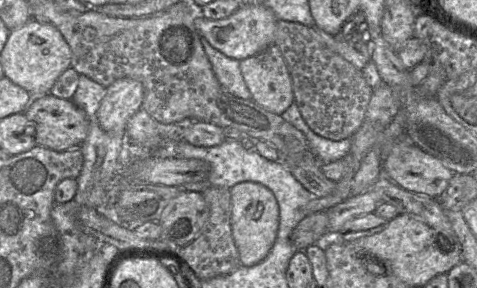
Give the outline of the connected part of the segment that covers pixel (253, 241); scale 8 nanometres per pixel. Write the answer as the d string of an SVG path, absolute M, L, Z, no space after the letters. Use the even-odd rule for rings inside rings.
M242 182L230 189L231 229L241 265L251 267L262 262L271 251L277 237L280 210L273 192L262 184Z

